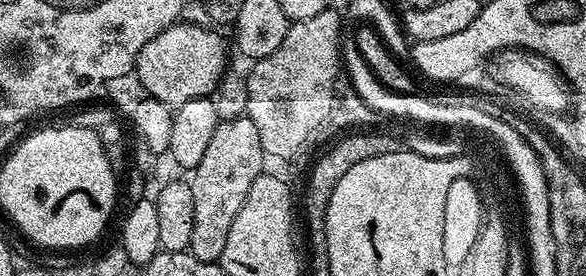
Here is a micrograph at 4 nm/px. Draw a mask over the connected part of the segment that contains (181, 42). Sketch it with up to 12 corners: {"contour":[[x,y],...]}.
{"contour":[[175,23],[139,50],[135,77],[170,106],[227,72],[217,30]]}

